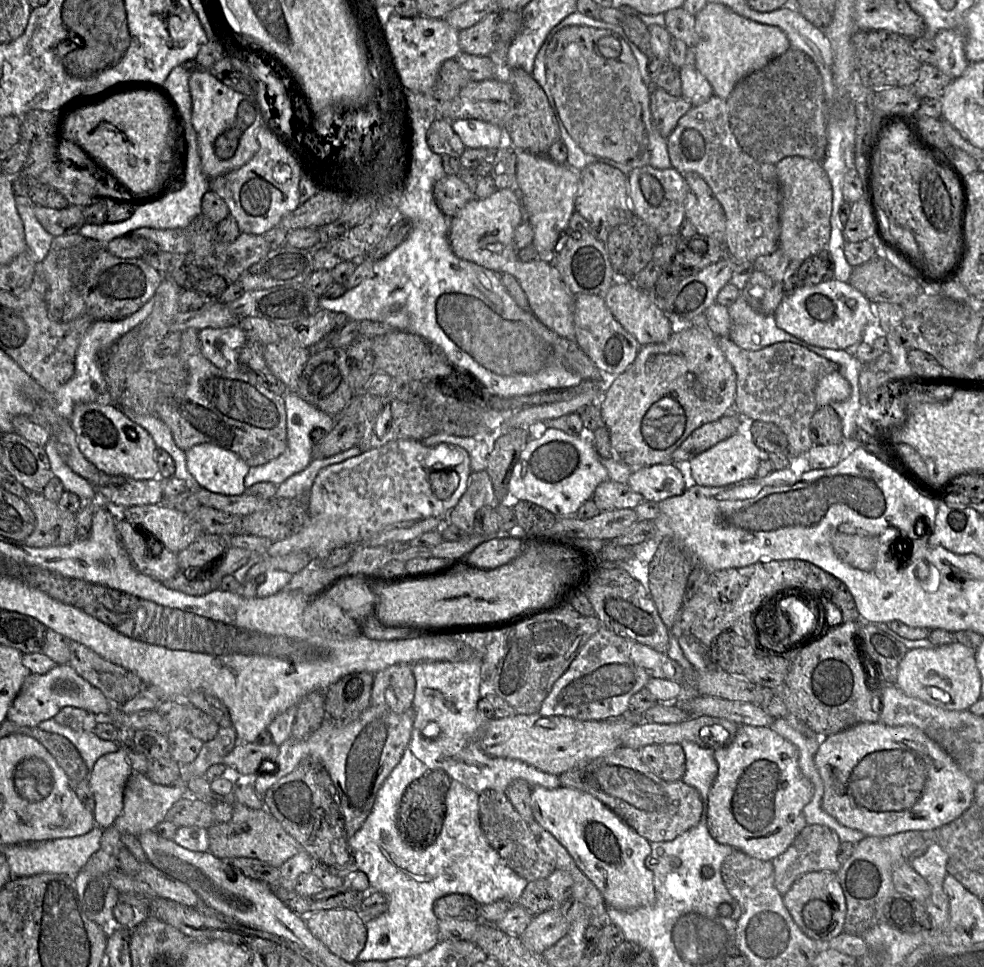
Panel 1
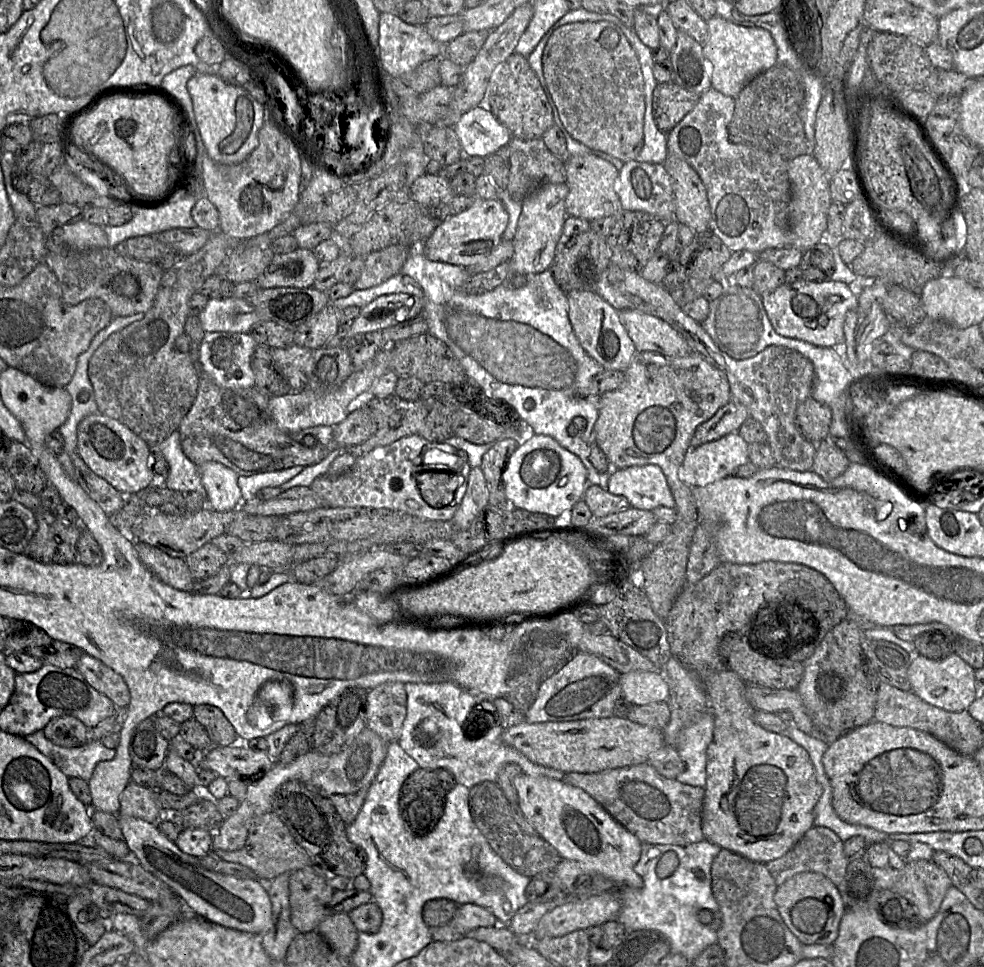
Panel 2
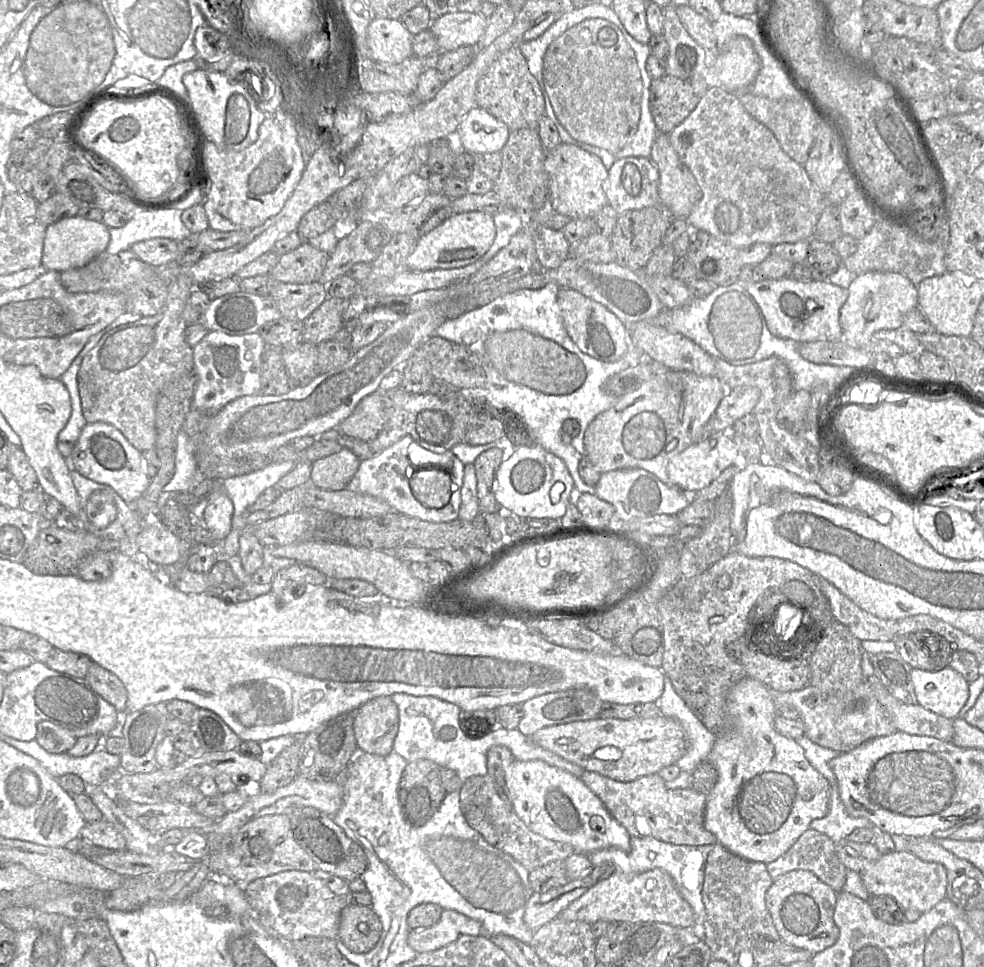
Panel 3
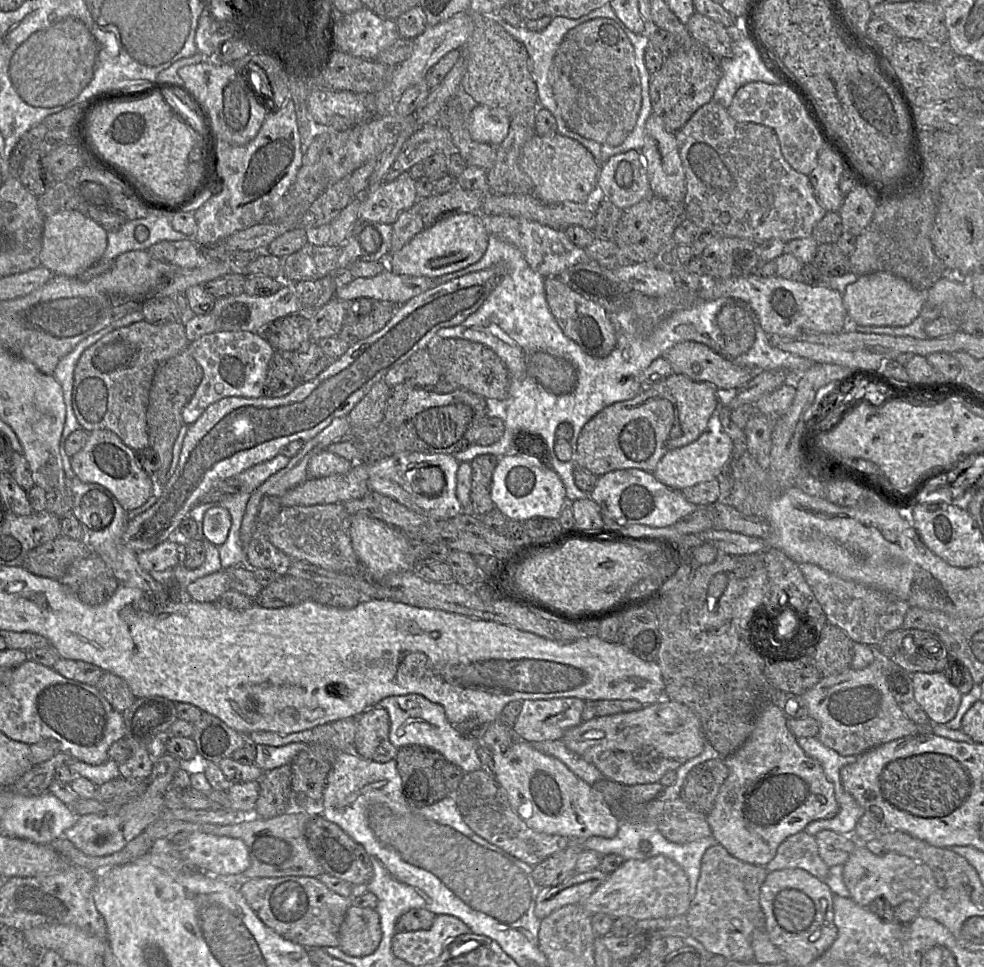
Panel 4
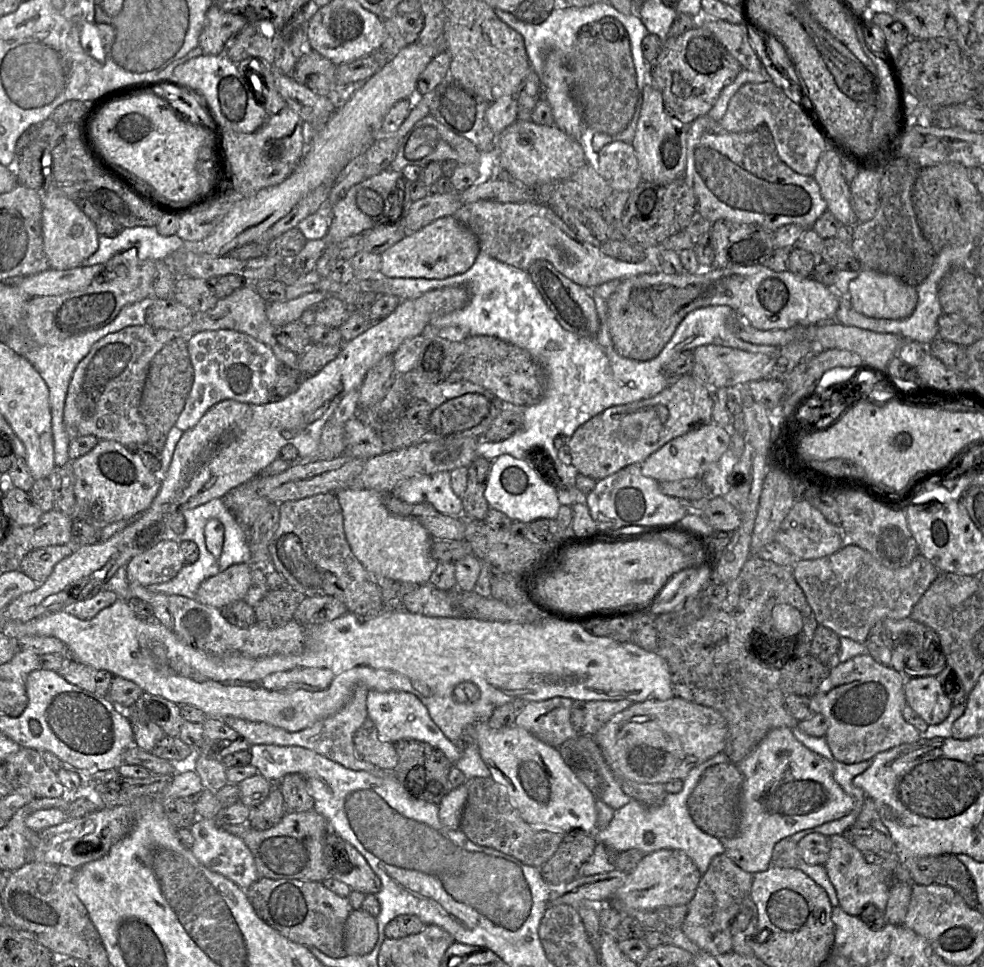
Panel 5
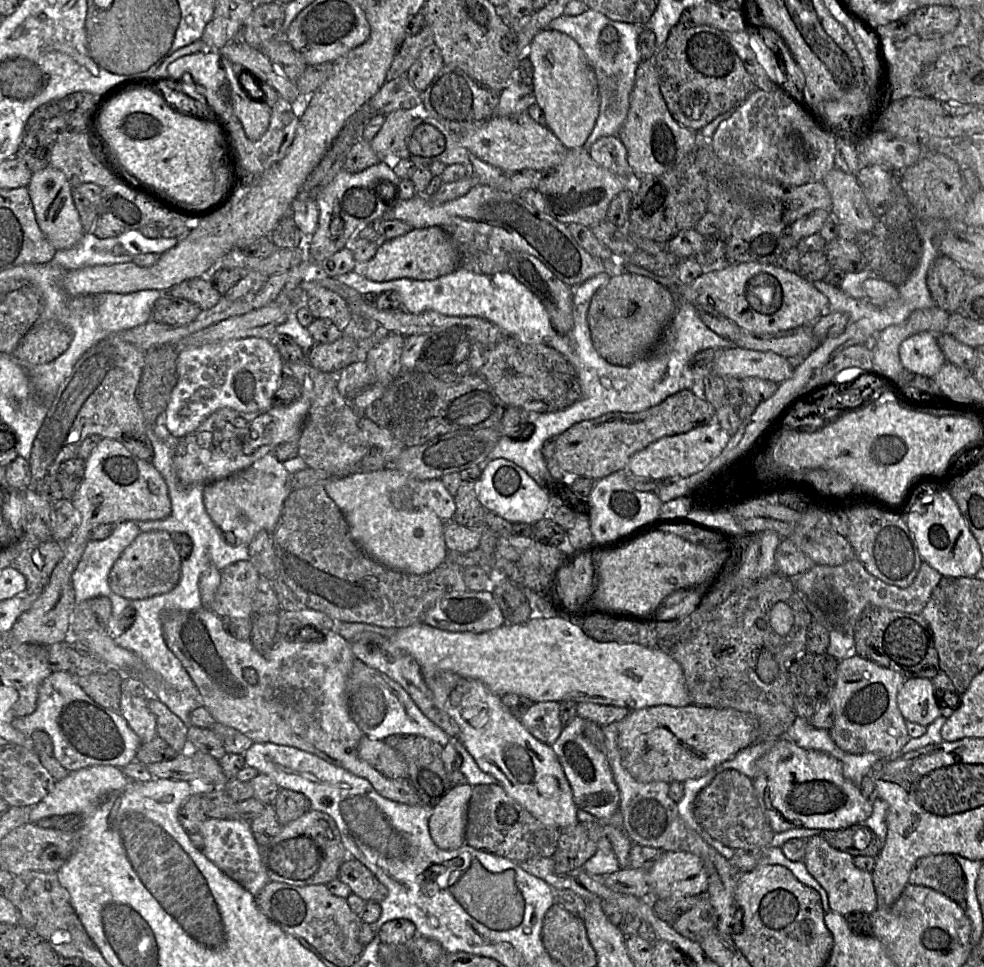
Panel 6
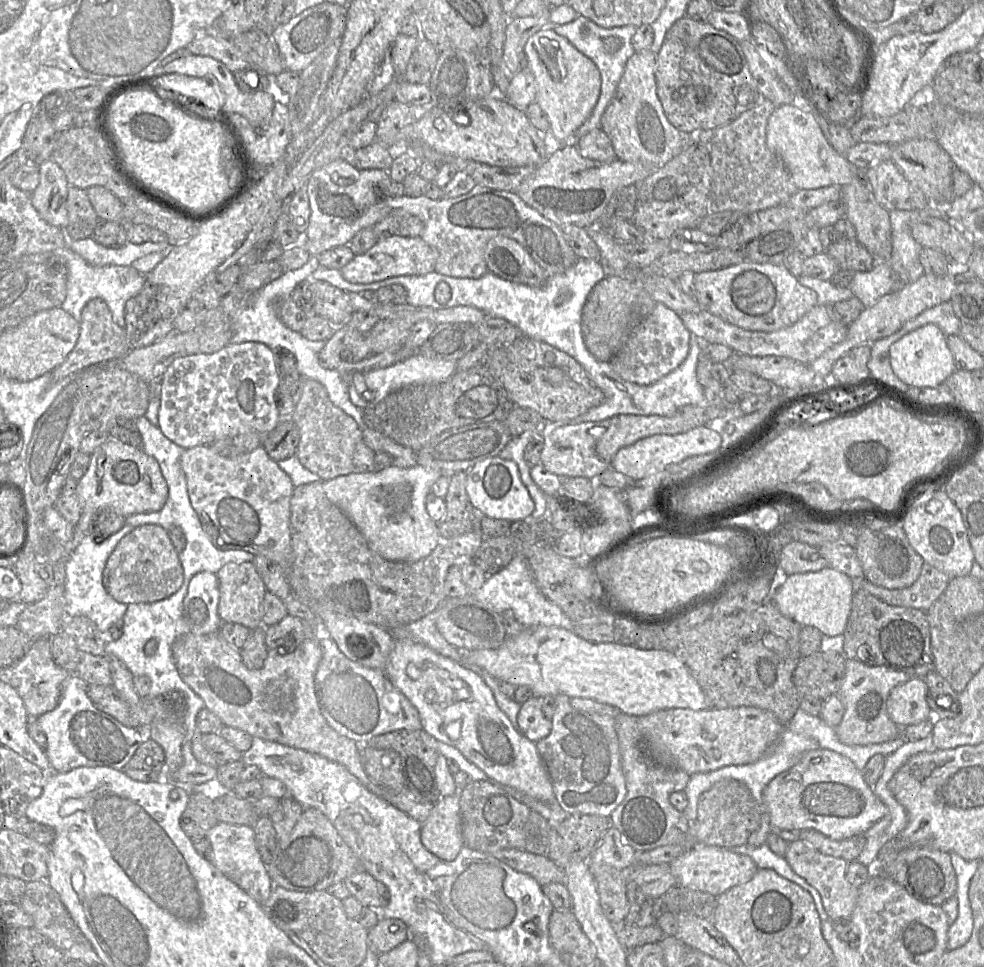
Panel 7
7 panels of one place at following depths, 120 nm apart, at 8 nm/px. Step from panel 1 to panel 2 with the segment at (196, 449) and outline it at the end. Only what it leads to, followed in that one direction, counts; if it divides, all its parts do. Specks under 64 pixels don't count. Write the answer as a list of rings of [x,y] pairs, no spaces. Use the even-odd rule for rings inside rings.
[[[205,462],[198,467],[208,507],[217,512],[227,512],[241,504],[238,474],[218,462]]]

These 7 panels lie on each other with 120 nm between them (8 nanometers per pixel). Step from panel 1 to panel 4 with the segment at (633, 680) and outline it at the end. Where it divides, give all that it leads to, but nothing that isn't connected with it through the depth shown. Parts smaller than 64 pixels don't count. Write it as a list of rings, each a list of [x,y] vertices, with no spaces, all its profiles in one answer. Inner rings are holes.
[[[577,697],[524,700],[521,712],[512,730],[516,736],[528,742],[559,740],[569,728],[583,722],[584,705],[585,700]]]

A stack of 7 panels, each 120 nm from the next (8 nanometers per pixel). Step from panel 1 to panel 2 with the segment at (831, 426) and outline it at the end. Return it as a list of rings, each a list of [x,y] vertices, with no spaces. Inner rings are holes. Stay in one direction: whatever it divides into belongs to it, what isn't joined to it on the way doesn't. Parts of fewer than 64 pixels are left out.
[[[811,397],[803,401],[795,412],[796,428],[813,444],[820,443],[828,436],[831,421],[831,409]]]

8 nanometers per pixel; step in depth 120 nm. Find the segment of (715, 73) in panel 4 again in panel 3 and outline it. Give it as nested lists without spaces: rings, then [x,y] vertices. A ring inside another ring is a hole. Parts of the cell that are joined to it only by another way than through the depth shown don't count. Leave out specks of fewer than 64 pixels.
[[[668,74],[653,79],[649,108],[659,133],[670,134],[696,108],[707,90],[706,80],[681,80]]]

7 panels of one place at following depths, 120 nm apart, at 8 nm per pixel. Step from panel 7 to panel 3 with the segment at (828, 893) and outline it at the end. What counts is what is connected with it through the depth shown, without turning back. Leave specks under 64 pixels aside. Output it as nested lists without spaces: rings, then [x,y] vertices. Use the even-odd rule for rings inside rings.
[[[908,851],[882,855],[873,866],[861,873],[861,879],[870,896],[891,896],[905,910],[925,913],[946,898],[947,872],[944,866],[923,861]]]

